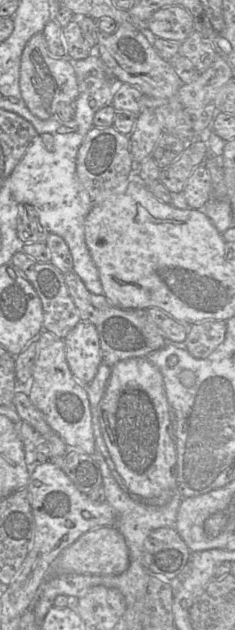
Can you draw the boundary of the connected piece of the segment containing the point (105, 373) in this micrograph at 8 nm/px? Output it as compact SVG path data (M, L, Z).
M102 362L98 367L97 373L92 382L88 386L85 386L91 408L91 421L96 450L98 450L104 457L112 476L114 477L119 487L123 490L123 492L125 492L133 501L145 504L145 500L147 500L147 498L142 498L141 496L131 492L124 483L123 479L116 469L116 466L109 454L102 436L100 428L100 403L103 398L110 375L111 367Z

